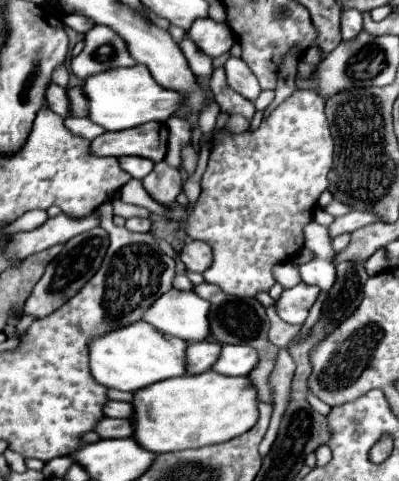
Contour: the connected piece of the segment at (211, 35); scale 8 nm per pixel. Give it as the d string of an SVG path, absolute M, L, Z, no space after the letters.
M209 17L195 19L187 35L209 57L219 57L227 53L235 43L235 35L225 23L217 23Z

